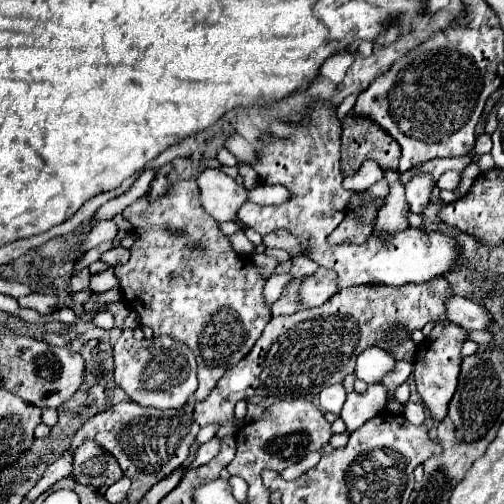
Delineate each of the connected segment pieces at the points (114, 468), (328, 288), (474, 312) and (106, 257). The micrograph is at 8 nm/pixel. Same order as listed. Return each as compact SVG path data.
M87 440L75 452L73 476L79 484L107 488L117 482L123 472L111 454L105 454L93 440Z
M319 268L313 276L301 282L297 300L303 308L313 308L313 306L325 304L335 292L337 292L337 274L331 270L325 270L321 276L321 268Z
M456 295L447 300L445 308L449 320L467 330L487 330L491 322L491 314L487 308Z
M123 246L111 248L111 250L107 250L107 252L101 256L101 260L107 262L107 264L111 264L111 266L115 266L115 264L123 264L125 260L129 260L129 250L123 248Z

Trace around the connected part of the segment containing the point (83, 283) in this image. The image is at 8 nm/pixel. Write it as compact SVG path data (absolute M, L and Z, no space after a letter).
M87 268L73 272L73 278L71 278L71 288L73 288L75 292L85 290L85 288L89 286L89 278L91 278L91 272L89 272Z

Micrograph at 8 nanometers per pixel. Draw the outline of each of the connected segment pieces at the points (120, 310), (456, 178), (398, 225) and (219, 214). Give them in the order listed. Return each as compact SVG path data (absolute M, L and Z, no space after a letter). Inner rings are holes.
M111 302L111 304L103 306L103 308L105 308L105 310L109 310L109 312L115 316L115 328L121 328L121 326L123 326L125 316L129 314L127 304L123 304L123 302Z
M449 170L438 179L436 185L441 190L454 190L461 179L461 172Z
M385 170L385 178L389 182L389 196L385 206L379 210L375 220L375 230L385 230L385 234L405 230L407 224L407 212L409 204L405 200L405 190L401 184L401 174L395 170Z
M207 168L197 176L201 206L217 222L233 220L237 210L247 200L247 190L219 168Z

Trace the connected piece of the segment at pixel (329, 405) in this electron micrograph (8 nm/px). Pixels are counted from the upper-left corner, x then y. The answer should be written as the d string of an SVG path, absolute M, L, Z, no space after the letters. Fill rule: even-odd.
M333 384L333 386L327 386L321 390L321 408L325 412L333 412L333 414L339 414L341 408L343 408L343 402L345 402L345 388L343 384Z

